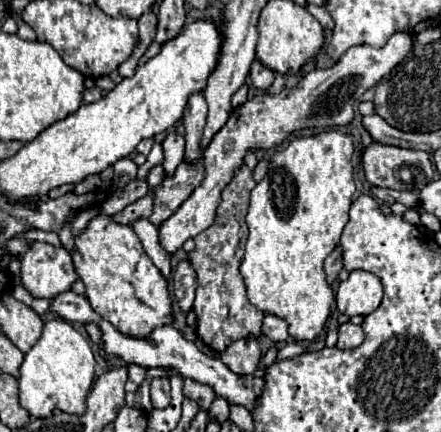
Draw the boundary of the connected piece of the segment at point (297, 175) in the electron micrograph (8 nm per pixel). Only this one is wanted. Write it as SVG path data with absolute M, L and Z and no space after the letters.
M338 130L320 132L308 138L292 138L288 146L276 150L268 164L268 174L250 192L250 206L246 214L250 234L240 266L248 286L248 298L264 314L276 314L284 318L290 324L290 336L296 340L314 340L324 328L334 302L334 294L326 282L322 264L324 258L338 246L342 230L348 222L348 208L356 190L352 154L352 138Z

